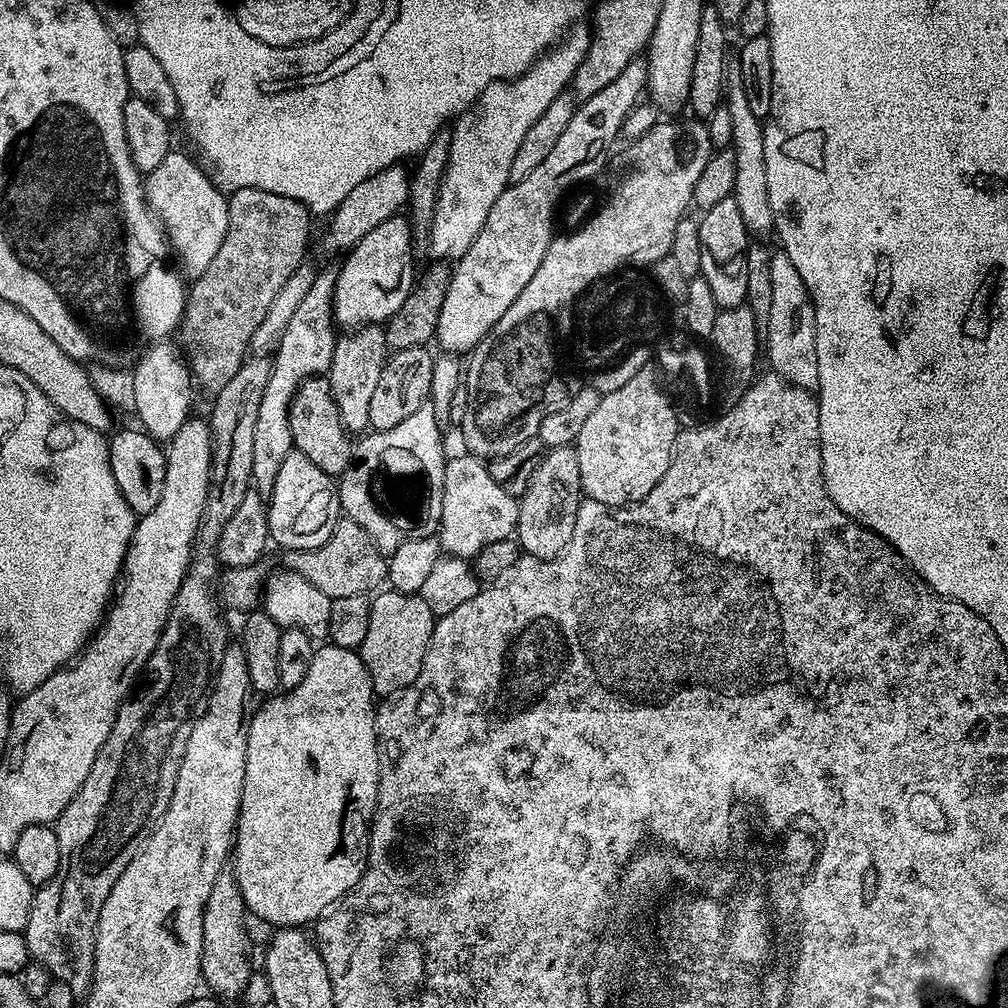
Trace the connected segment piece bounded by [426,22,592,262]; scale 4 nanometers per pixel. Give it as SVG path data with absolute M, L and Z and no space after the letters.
M573 23L559 44L536 57L531 68L515 80L493 80L471 108L461 112L455 121L448 165L438 190L432 225L426 233L428 248L437 261L455 262L470 250L470 242L478 238L486 214L490 214L494 202L498 202L510 183L510 162L514 162L514 154L518 154L526 130L542 118L554 98L565 95L592 41L589 25L580 23Z

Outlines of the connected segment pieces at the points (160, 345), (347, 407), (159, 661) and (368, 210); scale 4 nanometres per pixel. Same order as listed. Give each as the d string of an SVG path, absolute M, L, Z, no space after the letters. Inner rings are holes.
M155 341L144 350L133 365L135 413L139 416L141 427L157 440L167 442L172 440L190 418L190 402L192 388L194 389L193 375L187 364L183 351L171 341Z
M366 324L341 335L334 346L334 358L326 373L330 390L345 428L349 433L360 434L368 428L370 414L370 397L382 374L382 366L388 359L390 351L386 342L384 328L378 324Z
M211 551L208 552L201 556L199 553L189 564L188 575L184 577L172 603L164 632L148 659L144 685L141 688L139 685L117 710L110 738L106 738L102 750L98 750L98 758L94 758L94 766L90 766L86 782L82 782L70 806L66 806L54 822L60 847L60 865L49 884L39 885L35 889L30 918L23 933L29 957L35 963L46 966L55 979L64 976L61 981L66 982L70 990L84 988L84 984L92 987L88 972L94 974L96 927L102 902L106 902L110 890L114 890L114 882L122 878L122 870L130 866L134 854L138 854L141 846L148 841L162 814L166 814L166 806L170 806L174 782L178 782L178 770L186 754L186 742L190 742L190 730L194 730L194 722L198 722L206 710L208 694L218 674L222 654L230 647L228 624L220 617L222 605L214 587L218 560Z
M397 162L389 168L380 168L373 176L366 178L366 182L358 182L358 186L354 186L354 190L350 190L346 198L342 198L342 202L330 216L332 229L324 236L326 251L347 253L359 240L366 238L366 234L370 234L374 226L397 215L407 205L410 172L404 167L403 163Z

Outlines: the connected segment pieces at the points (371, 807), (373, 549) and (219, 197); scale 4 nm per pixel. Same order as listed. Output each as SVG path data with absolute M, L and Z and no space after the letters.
M324 642L317 647L316 652L312 656L310 662L310 670L306 670L306 676L302 678L302 682L298 682L298 686L281 691L279 694L272 694L267 697L268 700L260 709L251 713L248 720L248 741L246 742L246 778L242 786L242 802L240 803L240 813L236 819L236 831L234 833L234 855L230 860L230 870L235 874L238 882L238 890L242 890L242 898L244 899L244 907L249 913L252 912L260 920L265 920L268 924L276 924L280 928L290 928L293 926L308 926L325 915L337 902L343 900L344 895L350 892L357 882L362 878L364 873L364 865L368 863L368 837L370 835L370 821L373 819L376 810L376 795L378 794L378 786L380 785L380 751L376 745L376 708L374 701L374 693L372 683L370 682L370 674L366 670L366 666L362 662L359 651L343 648L331 642Z
M347 518L336 521L332 536L322 542L322 546L301 552L285 551L283 555L283 567L287 571L306 578L310 586L318 586L318 590L322 590L322 594L326 594L331 600L371 593L385 583L388 575L385 553L372 541L370 534L366 534L366 530L358 526L358 522Z
M173 150L166 154L166 158L162 158L160 165L154 166L154 170L143 177L144 199L148 201L148 206L156 215L156 219L160 221L178 260L180 255L179 263L182 265L183 275L188 278L203 274L213 261L214 254L221 249L226 237L229 197L217 187L209 173L208 176L186 153Z

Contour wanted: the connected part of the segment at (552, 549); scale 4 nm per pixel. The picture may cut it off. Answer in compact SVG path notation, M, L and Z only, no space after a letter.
M575 447L549 448L540 460L530 486L518 498L518 522L514 533L521 549L539 560L552 560L563 552L574 534L578 506L582 499Z

